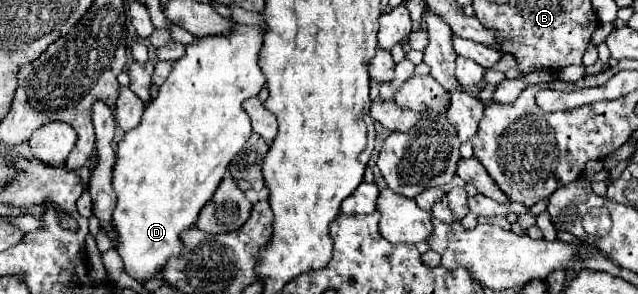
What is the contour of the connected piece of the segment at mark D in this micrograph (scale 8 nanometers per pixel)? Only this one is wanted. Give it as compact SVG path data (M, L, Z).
M232 20L230 34L202 36L196 38L196 42L186 44L186 54L174 62L174 68L168 80L160 86L158 96L146 104L140 124L126 132L120 140L112 172L112 184L118 196L112 224L118 232L116 250L132 278L152 278L168 258L182 252L180 232L194 226L200 210L222 182L230 160L250 138L252 126L242 110L242 102L250 96L258 96L266 84L266 78L258 66L258 50L262 46L264 34L264 24L254 26Z

